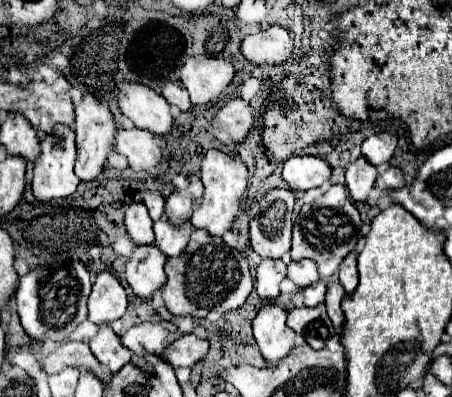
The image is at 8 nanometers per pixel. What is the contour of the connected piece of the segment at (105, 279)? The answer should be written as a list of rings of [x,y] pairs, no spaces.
[[[109,270],[99,272],[89,296],[89,320],[95,324],[109,324],[111,320],[121,318],[125,310],[127,294],[123,284]]]

